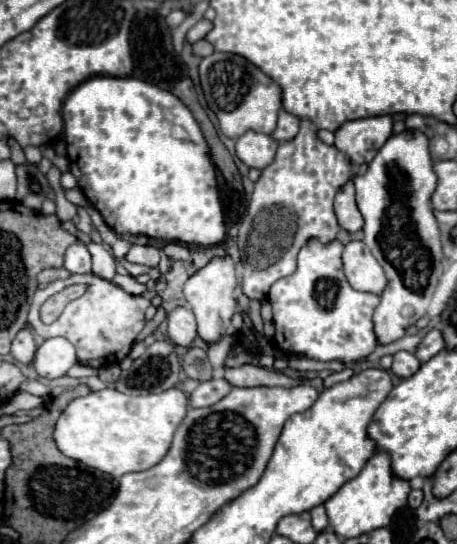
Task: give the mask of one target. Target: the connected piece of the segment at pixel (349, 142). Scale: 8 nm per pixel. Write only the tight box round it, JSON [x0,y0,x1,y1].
[334,116,392,164]

